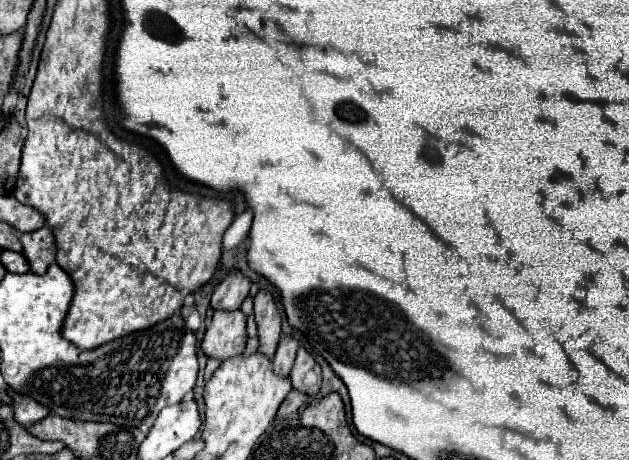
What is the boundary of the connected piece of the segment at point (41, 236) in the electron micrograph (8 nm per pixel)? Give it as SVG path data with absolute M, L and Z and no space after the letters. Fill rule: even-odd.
M40 227L32 233L24 233L20 237L22 243L22 255L26 257L30 271L36 275L44 275L46 267L54 261L56 257L56 247L52 241L52 231L48 227Z

